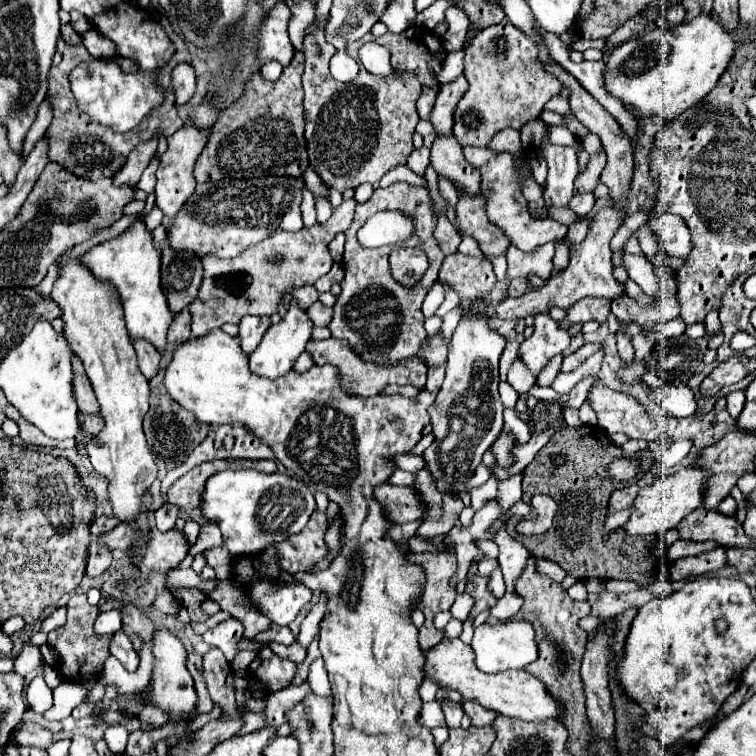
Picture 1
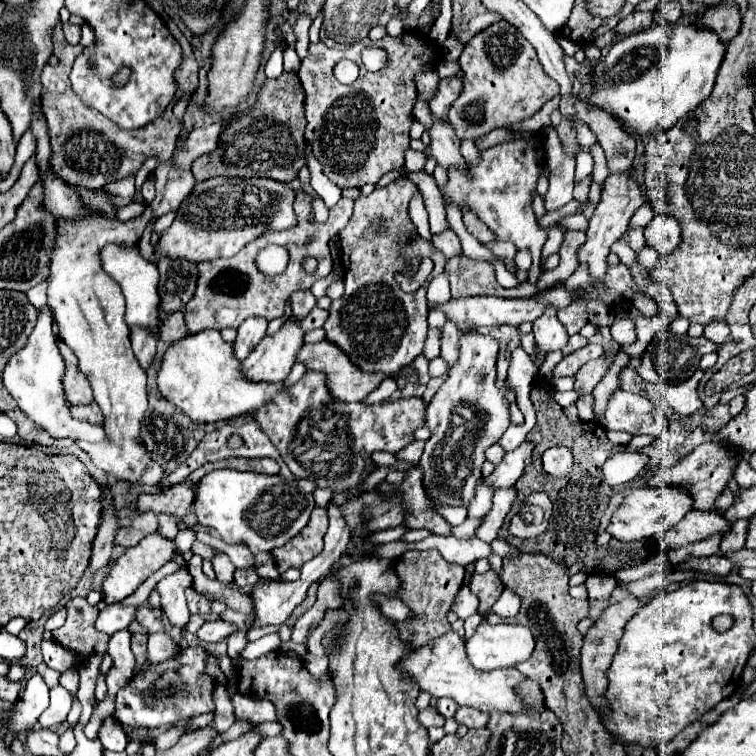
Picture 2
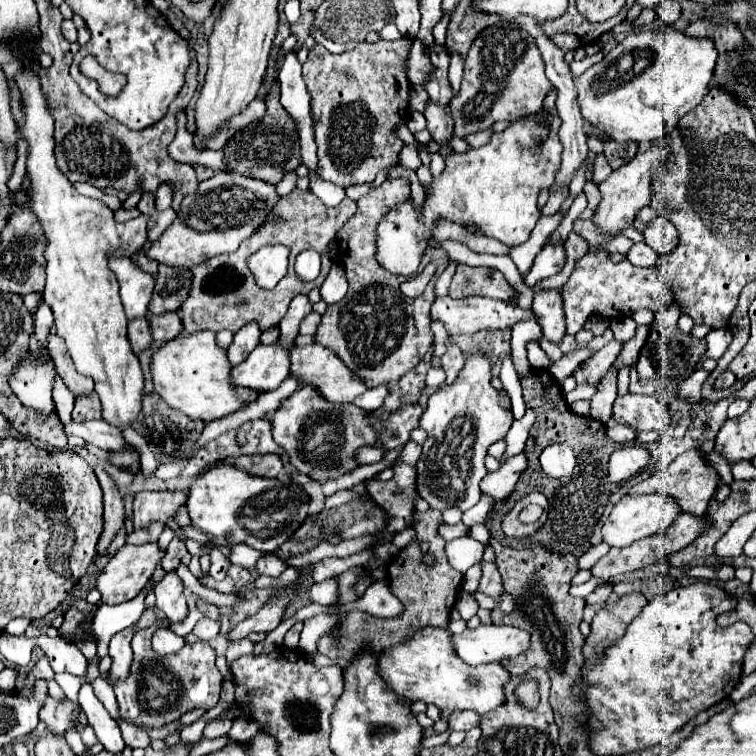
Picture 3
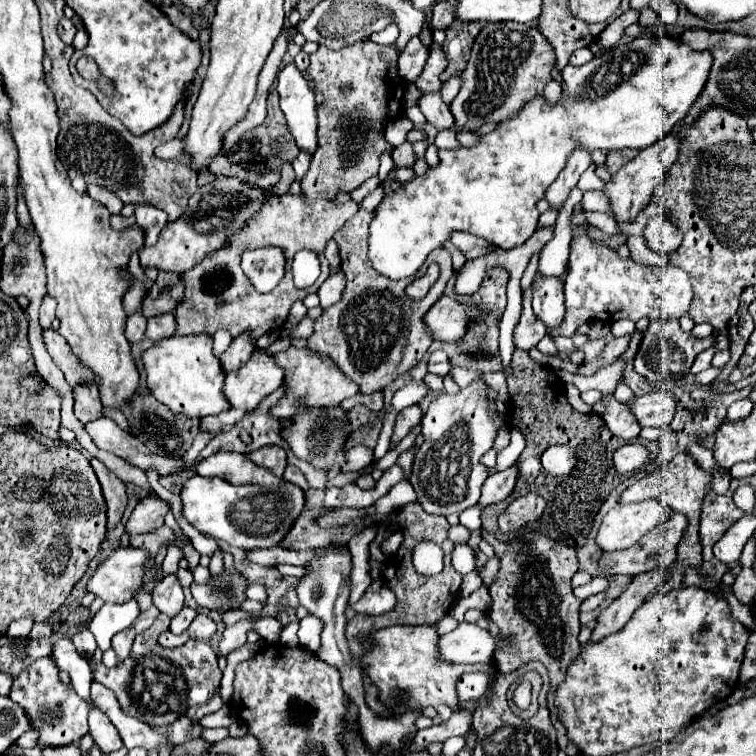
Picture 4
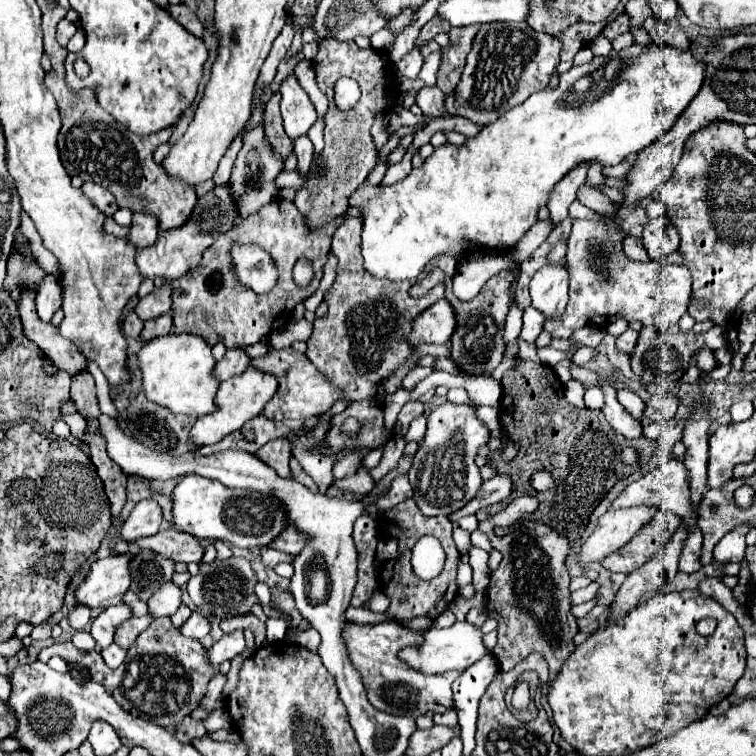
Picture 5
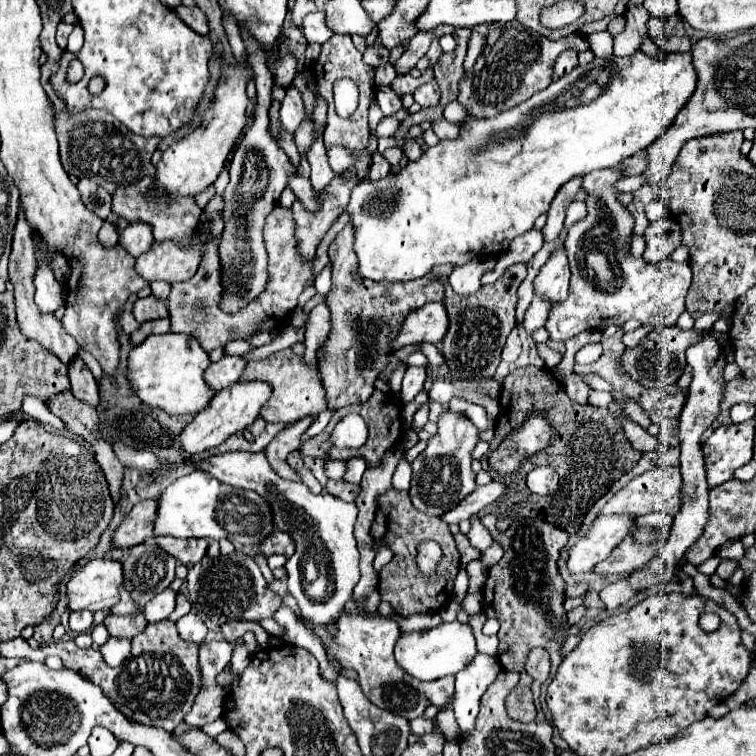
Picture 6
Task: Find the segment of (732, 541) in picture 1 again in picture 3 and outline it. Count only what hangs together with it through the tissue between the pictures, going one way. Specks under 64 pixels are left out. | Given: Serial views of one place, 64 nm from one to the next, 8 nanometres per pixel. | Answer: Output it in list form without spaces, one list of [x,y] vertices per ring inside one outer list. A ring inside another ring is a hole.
[[[686,512],[680,514],[666,530],[660,530],[656,532],[654,536],[648,536],[644,540],[638,540],[636,544],[628,546],[628,548],[610,548],[610,552],[600,558],[592,572],[594,576],[598,578],[612,578],[616,574],[624,574],[624,572],[634,572],[634,570],[640,570],[640,568],[646,568],[646,566],[652,566],[652,564],[658,564],[662,560],[666,560],[670,554],[686,548],[688,544],[692,544],[696,540],[696,536],[700,536],[700,528],[708,528],[708,524],[704,524],[704,518],[696,520],[696,516],[688,516]]]

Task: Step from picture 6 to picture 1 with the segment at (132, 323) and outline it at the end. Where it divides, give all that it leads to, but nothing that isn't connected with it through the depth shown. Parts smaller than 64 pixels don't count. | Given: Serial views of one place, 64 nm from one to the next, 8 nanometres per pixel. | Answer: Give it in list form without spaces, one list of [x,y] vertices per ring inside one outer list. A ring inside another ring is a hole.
[[[134,340],[134,350],[138,354],[138,366],[142,374],[150,380],[158,372],[158,362],[160,362],[160,352],[148,342],[148,340]]]

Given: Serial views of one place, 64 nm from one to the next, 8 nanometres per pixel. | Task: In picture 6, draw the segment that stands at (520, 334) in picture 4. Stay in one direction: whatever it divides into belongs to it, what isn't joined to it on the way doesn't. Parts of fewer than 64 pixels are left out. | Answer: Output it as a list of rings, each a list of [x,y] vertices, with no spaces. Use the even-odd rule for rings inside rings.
[[[538,295],[533,297],[526,311],[526,320],[524,320],[524,328],[528,330],[528,334],[532,334],[536,328],[545,325],[551,309],[552,304],[545,298]]]

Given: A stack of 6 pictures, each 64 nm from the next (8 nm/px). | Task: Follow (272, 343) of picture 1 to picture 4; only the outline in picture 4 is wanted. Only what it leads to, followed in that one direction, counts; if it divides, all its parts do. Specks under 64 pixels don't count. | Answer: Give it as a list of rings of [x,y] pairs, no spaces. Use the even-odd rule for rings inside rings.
[[[254,352],[252,358],[236,372],[230,372],[224,380],[224,388],[222,388],[222,394],[224,398],[228,400],[230,408],[218,416],[208,416],[208,418],[202,418],[200,420],[200,430],[204,432],[210,432],[210,434],[220,434],[222,430],[226,428],[232,428],[236,426],[244,416],[246,412],[252,412],[254,408],[258,408],[258,404],[270,396],[274,390],[278,390],[282,386],[282,380],[284,380],[284,372],[280,372],[280,368],[276,368],[276,364],[272,364],[272,356],[264,354],[264,352]]]

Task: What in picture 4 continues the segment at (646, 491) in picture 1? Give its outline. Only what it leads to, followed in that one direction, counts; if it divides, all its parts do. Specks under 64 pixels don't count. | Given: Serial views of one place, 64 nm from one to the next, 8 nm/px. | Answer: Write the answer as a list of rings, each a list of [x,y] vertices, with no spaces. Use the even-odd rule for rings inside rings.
[[[644,500],[636,504],[616,504],[602,520],[596,546],[602,552],[614,552],[624,550],[636,544],[644,532],[650,532],[672,512],[670,508],[664,508],[662,504],[656,504],[656,500]]]

